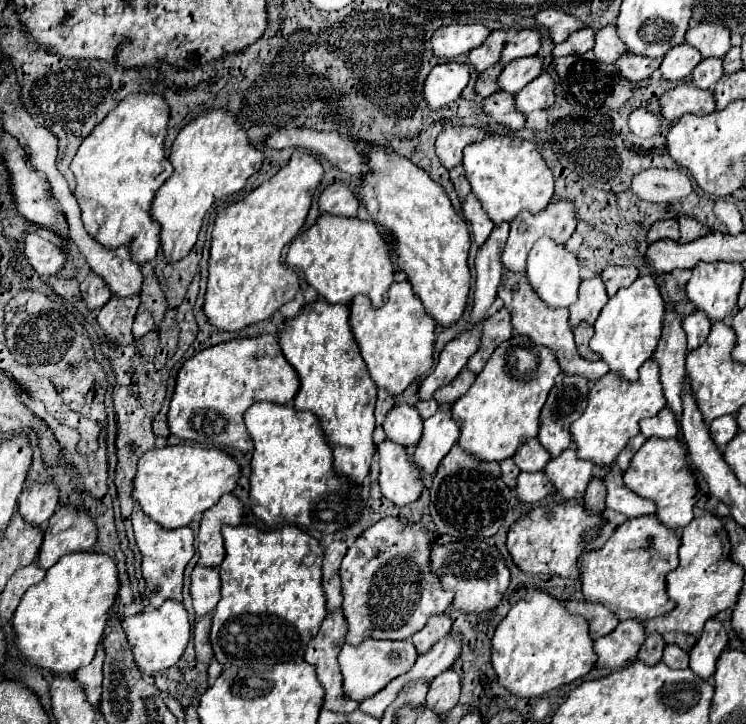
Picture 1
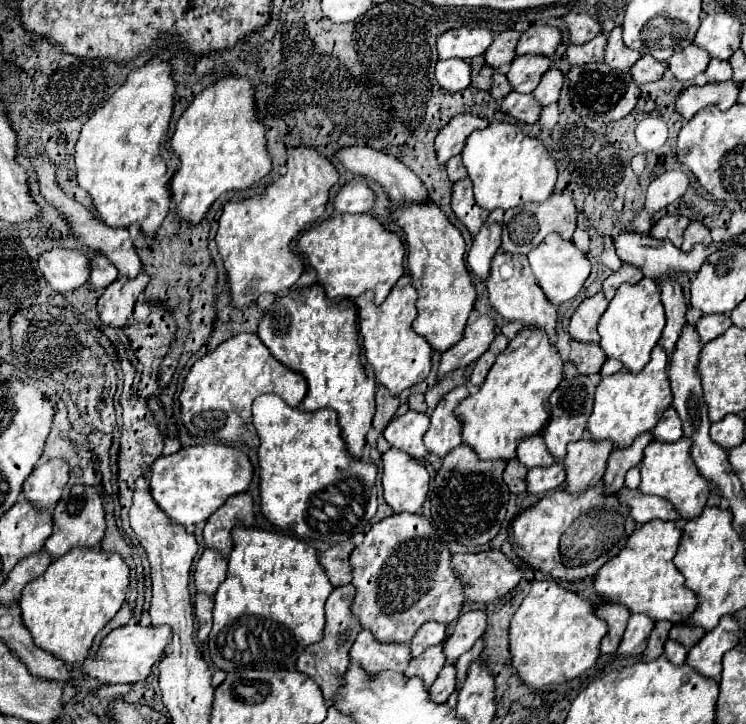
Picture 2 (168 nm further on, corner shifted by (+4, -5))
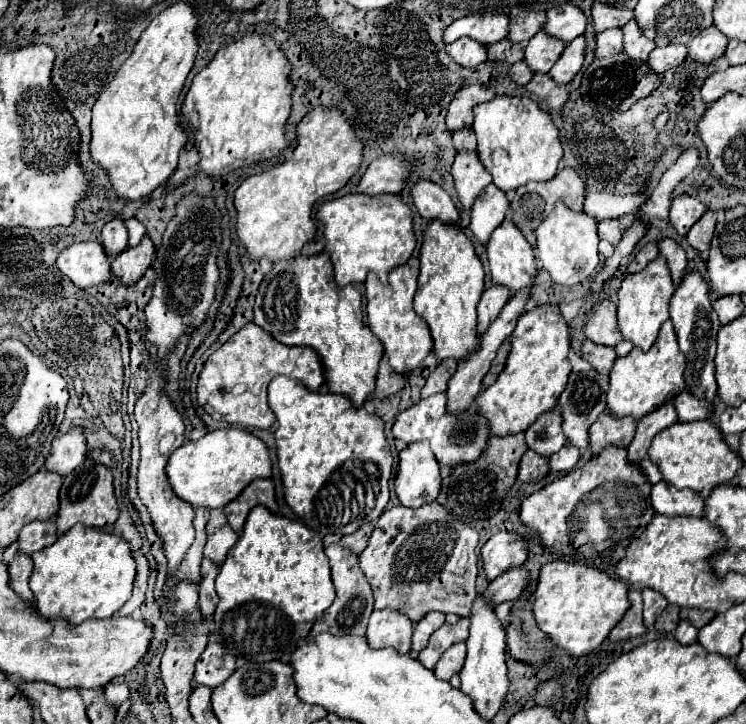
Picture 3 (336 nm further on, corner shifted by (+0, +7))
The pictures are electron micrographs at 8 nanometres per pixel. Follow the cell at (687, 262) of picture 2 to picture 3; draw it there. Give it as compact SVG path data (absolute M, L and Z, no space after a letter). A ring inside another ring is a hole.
M623 216L617 220L603 220L599 222L599 238L611 242L613 246L619 244L623 234L635 224L635 216Z

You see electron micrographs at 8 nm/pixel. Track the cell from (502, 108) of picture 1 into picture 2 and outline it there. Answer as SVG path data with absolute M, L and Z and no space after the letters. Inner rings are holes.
M511 92L503 102L501 102L503 112L511 114L511 118L515 118L517 122L523 124L535 124L539 120L541 114L541 104L531 96L531 94L519 94L519 92Z

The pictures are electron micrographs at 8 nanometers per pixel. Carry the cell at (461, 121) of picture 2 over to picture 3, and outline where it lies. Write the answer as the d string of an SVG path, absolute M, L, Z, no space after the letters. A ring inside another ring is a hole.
M467 86L467 88L461 88L451 104L449 104L449 110L447 110L447 118L445 118L445 124L447 124L447 130L453 134L457 130L465 130L465 128L471 128L473 124L473 106L475 104L483 104L487 100L491 100L495 94L489 90L489 88L483 88L483 86Z

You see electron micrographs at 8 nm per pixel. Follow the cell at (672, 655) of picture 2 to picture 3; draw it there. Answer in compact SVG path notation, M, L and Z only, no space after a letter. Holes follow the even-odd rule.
M679 622L679 626L677 626L677 630L675 630L675 640L677 642L681 642L681 644L695 644L697 642L697 628L695 626L691 626L689 622Z

